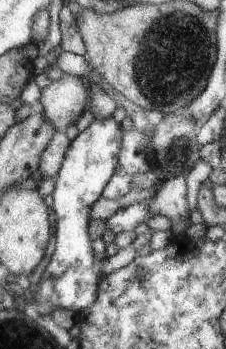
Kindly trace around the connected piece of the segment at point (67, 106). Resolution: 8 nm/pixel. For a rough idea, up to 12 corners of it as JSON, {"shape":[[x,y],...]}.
{"shape":[[65,73],[42,90],[58,130],[90,111],[92,86]]}

